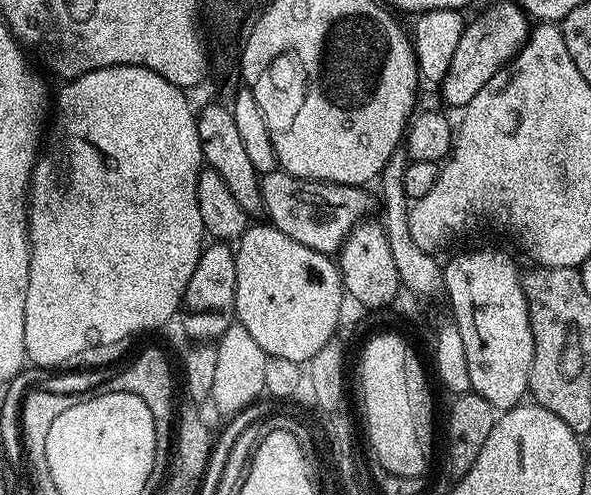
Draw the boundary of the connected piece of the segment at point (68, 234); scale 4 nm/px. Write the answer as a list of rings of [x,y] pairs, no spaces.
[[[118,65],[116,67],[105,67],[96,69],[81,75],[79,79],[69,80],[66,87],[58,95],[58,112],[54,115],[54,139],[58,144],[50,152],[43,154],[34,165],[34,172],[30,174],[30,193],[28,196],[28,222],[30,225],[30,272],[28,273],[28,297],[24,301],[24,345],[26,346],[26,358],[35,367],[45,367],[47,369],[58,369],[69,359],[74,359],[77,355],[85,353],[89,347],[110,347],[113,343],[118,343],[121,339],[126,339],[129,335],[134,335],[137,331],[150,331],[153,327],[158,327],[161,323],[169,321],[173,315],[179,314],[182,306],[182,298],[185,297],[185,290],[188,281],[192,278],[192,271],[204,248],[204,232],[200,221],[200,205],[196,201],[196,185],[198,184],[198,174],[204,170],[204,160],[200,149],[200,137],[198,136],[198,120],[195,108],[190,108],[190,103],[186,100],[187,92],[181,87],[172,85],[164,81],[156,73],[152,73],[147,67],[133,67],[132,65]]]

